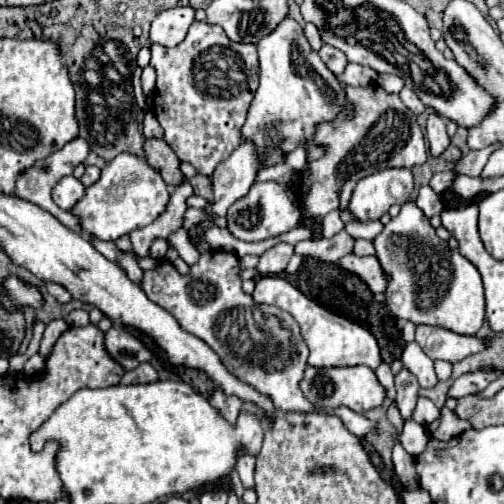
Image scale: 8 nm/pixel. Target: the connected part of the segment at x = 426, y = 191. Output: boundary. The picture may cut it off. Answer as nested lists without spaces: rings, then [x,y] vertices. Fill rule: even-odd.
[[[424,185],[424,187],[418,191],[416,205],[418,205],[418,209],[424,211],[426,217],[434,217],[434,215],[442,213],[442,201],[440,201],[440,197],[430,189],[430,185]]]

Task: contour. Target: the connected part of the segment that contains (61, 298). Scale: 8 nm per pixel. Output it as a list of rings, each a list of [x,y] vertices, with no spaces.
[[[46,283],[46,289],[48,289],[48,293],[58,301],[58,303],[70,303],[72,301],[72,295],[70,295],[70,291],[66,291],[62,285],[58,285],[58,283]]]

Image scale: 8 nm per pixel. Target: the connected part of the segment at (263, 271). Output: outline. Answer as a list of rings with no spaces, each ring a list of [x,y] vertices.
[[[278,243],[274,247],[270,247],[268,251],[264,251],[260,255],[260,263],[256,265],[256,271],[260,275],[276,275],[282,273],[290,261],[290,257],[294,255],[294,245],[290,243]]]

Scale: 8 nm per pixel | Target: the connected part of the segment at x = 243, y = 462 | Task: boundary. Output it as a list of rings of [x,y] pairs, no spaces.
[[[238,455],[236,471],[244,487],[254,487],[254,455]]]

